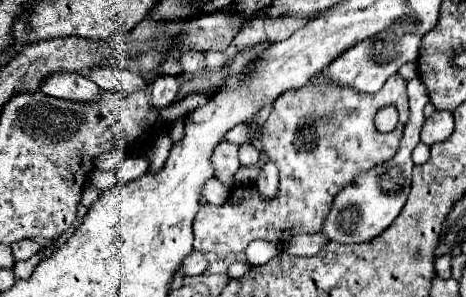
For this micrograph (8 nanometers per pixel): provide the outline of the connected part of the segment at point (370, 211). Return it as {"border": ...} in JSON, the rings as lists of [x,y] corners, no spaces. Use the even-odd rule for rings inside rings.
{"border":[[[418,107],[418,111],[410,111],[410,119],[406,123],[406,143],[400,143],[398,153],[380,167],[374,167],[372,171],[366,171],[356,179],[356,183],[350,183],[336,195],[334,207],[324,223],[324,235],[330,237],[330,241],[338,243],[366,243],[374,237],[378,237],[384,229],[392,225],[392,221],[402,211],[406,197],[410,193],[410,181],[412,181],[412,149],[420,143],[420,127],[424,123],[424,107]]]}

